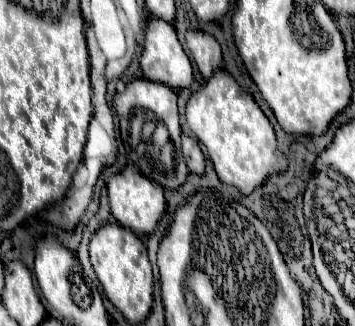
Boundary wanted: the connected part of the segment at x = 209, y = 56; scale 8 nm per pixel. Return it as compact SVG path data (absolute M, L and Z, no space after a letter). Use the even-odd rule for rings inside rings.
M188 30L186 32L186 46L198 64L198 70L204 78L210 78L216 68L222 66L222 52L220 44L214 36L202 32L202 30Z

